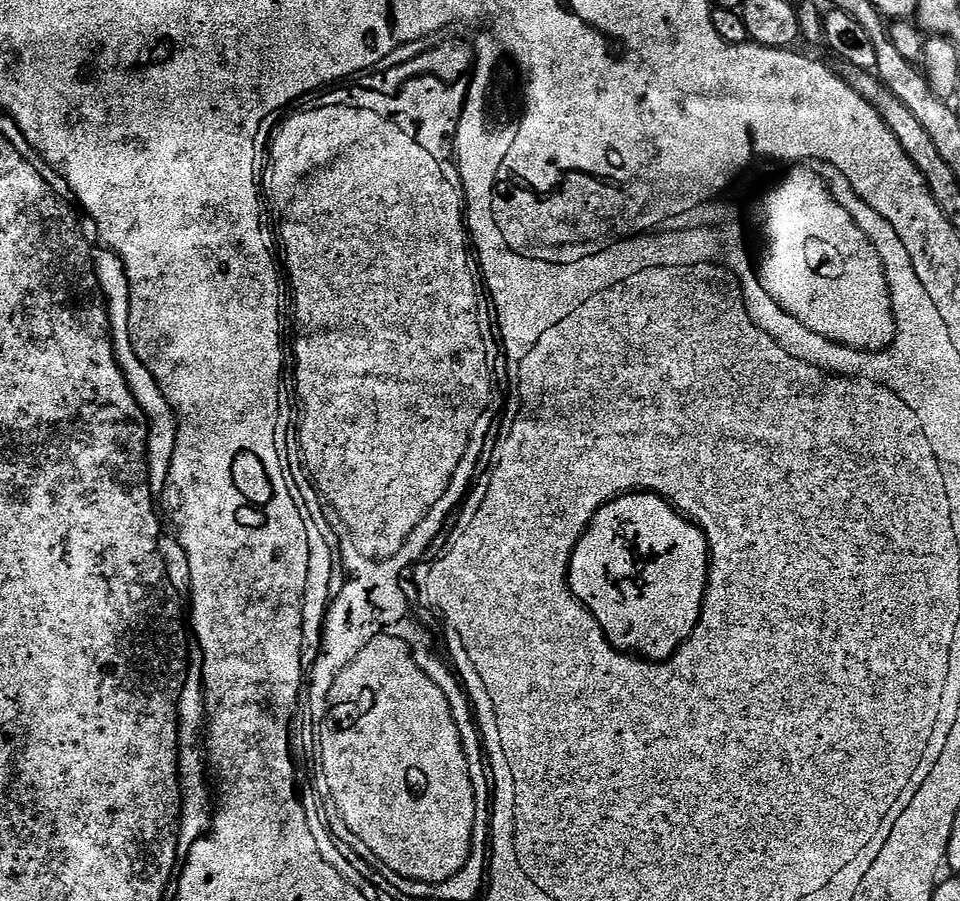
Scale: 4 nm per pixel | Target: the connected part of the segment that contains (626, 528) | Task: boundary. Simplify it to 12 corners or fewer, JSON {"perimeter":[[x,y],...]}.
{"perimeter":[[655,492],[596,511],[568,585],[613,648],[668,660],[708,589],[703,530]]}

